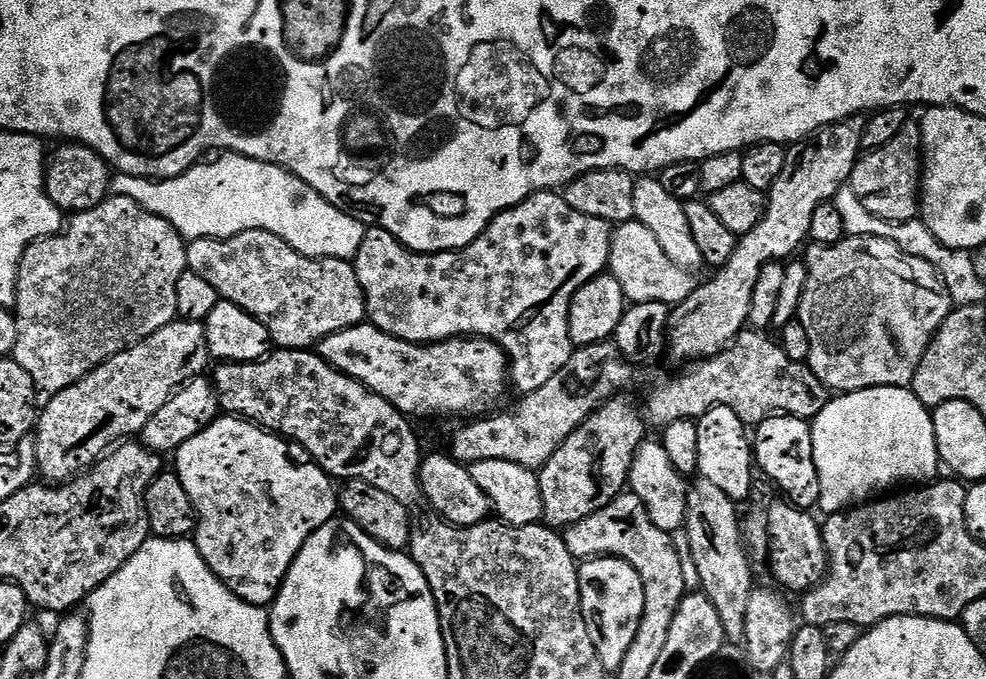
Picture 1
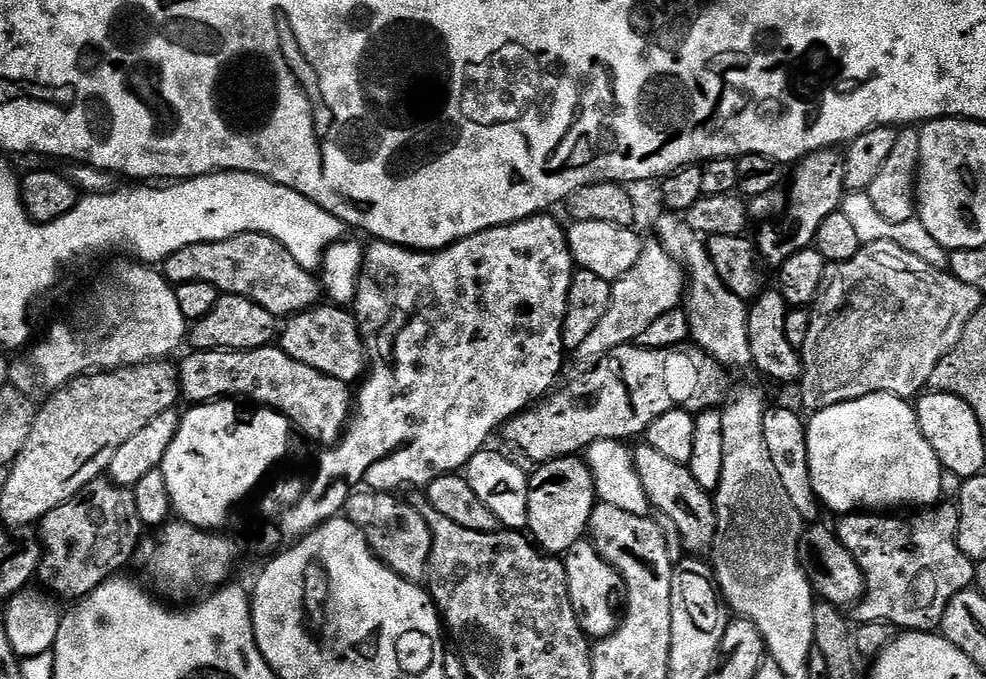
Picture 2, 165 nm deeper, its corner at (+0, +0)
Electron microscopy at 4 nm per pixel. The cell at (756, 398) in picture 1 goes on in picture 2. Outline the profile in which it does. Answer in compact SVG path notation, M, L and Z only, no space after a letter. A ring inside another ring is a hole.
M635 343L623 344L610 354L606 354L591 365L581 376L576 376L568 385L557 387L547 398L535 406L513 416L502 429L505 436L518 451L533 460L533 465L549 464L563 456L583 453L591 444L599 440L619 440L632 442L635 436L643 437L648 427L662 414L680 408L684 412L699 414L719 405L720 391L724 380L720 377L721 365L717 364L707 352L695 346L679 348L642 348Z

